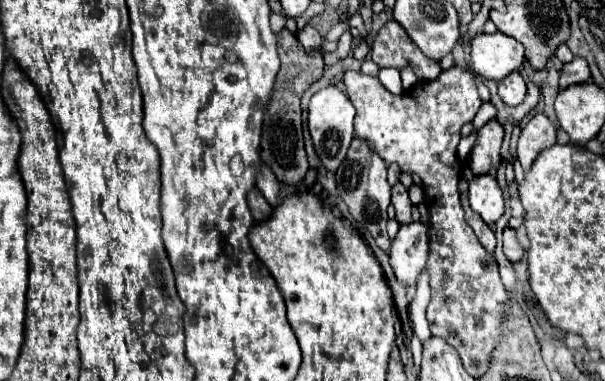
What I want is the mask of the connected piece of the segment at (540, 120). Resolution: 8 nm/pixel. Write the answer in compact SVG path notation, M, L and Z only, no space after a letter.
M535 114L521 130L521 138L517 146L517 154L523 170L529 172L533 160L553 144L555 144L555 126L549 122L545 114Z

